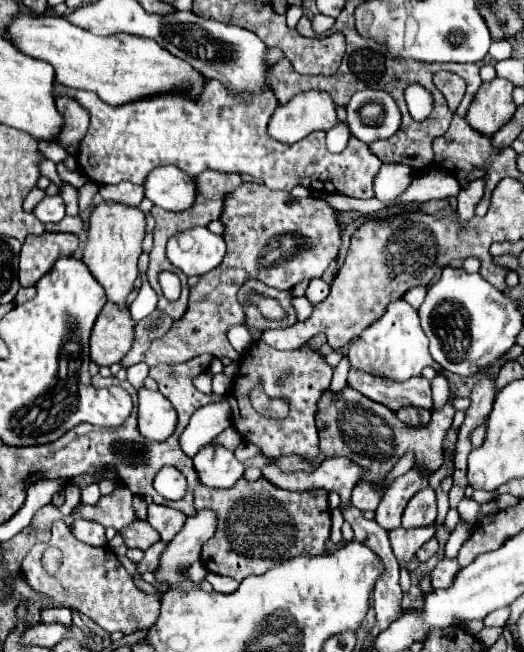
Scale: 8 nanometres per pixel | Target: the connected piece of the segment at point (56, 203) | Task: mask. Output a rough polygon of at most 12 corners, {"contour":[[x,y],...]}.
{"contour":[[60,195],[44,197],[32,211],[40,223],[64,219]]}

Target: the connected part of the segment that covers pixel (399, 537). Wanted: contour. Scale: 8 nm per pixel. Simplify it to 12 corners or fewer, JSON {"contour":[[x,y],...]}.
{"contour":[[434,527],[392,529],[392,551],[400,561],[400,587],[412,585],[408,563],[434,537]]}

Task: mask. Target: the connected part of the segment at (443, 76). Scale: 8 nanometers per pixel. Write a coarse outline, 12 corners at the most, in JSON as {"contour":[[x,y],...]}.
{"contour":[[447,71],[433,81],[455,112],[465,94],[465,81]]}

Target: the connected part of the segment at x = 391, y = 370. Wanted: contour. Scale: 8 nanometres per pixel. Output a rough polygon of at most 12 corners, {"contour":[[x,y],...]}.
{"contour":[[392,301],[354,343],[354,369],[408,381],[434,363],[418,313]]}

